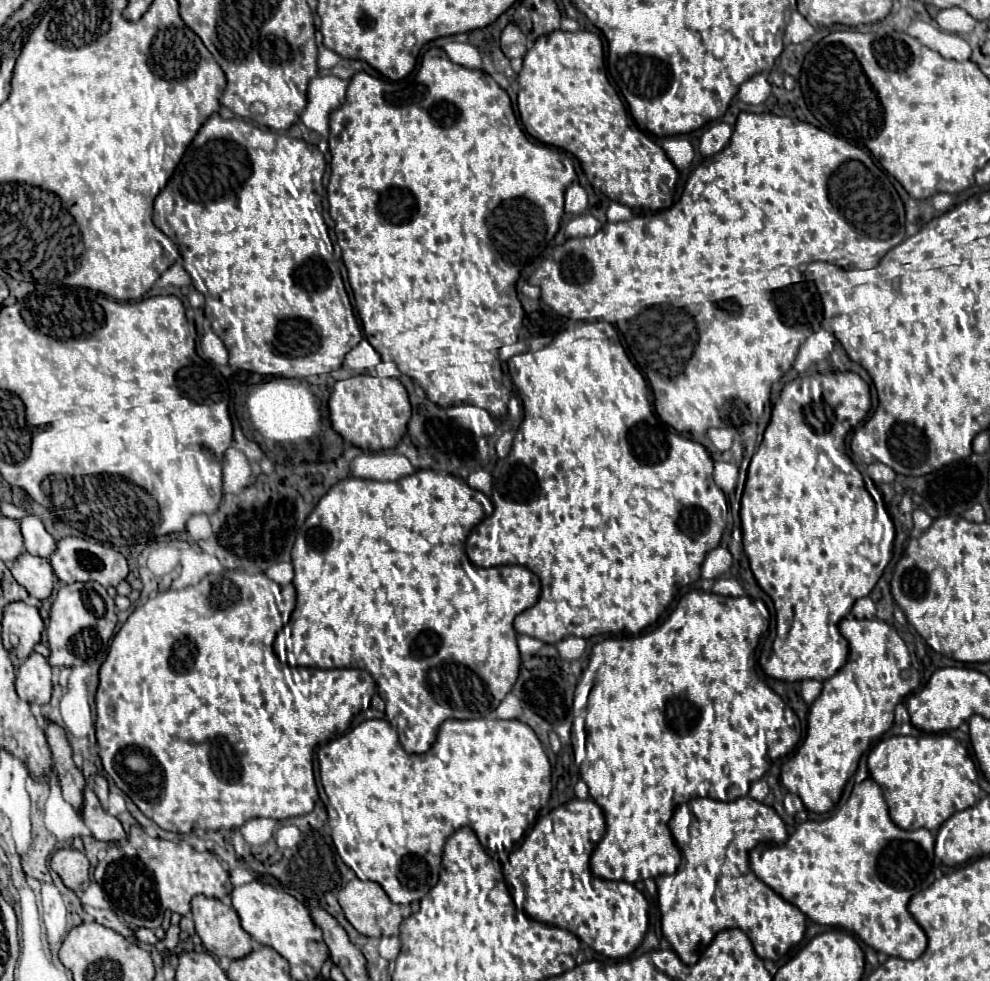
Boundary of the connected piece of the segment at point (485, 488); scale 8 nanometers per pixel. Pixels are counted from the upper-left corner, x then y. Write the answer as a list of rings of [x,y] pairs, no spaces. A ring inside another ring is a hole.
[[[485,469],[476,470],[472,472],[467,478],[467,484],[474,490],[484,492],[486,496],[490,496],[490,488],[492,488],[492,476],[486,472]]]

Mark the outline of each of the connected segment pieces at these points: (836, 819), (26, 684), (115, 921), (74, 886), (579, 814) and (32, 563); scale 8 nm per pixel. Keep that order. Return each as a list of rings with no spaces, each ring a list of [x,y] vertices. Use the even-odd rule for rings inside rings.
[[[872,778],[856,784],[848,802],[840,806],[832,816],[818,822],[808,820],[800,824],[794,834],[780,846],[768,846],[762,852],[762,844],[758,844],[754,850],[750,850],[752,872],[778,896],[800,908],[812,922],[824,926],[840,926],[848,932],[854,932],[876,952],[884,952],[888,956],[898,956],[904,960],[916,960],[926,950],[926,934],[910,916],[908,902],[916,892],[934,882],[932,866],[932,834],[926,828],[908,832],[894,826],[888,816],[882,788]]]
[[[30,654],[16,674],[16,692],[28,704],[46,704],[52,694],[52,668],[40,654]]]
[[[84,906],[84,910],[102,926],[118,932],[120,936],[124,938],[132,938],[134,936],[134,928],[128,926],[124,920],[120,920],[112,910],[96,910],[96,908],[90,908],[90,906]]]
[[[76,848],[58,850],[50,860],[50,868],[72,892],[82,892],[90,884],[90,862],[86,854]]]
[[[574,798],[536,820],[520,847],[510,853],[508,862],[513,869],[511,873],[503,869],[503,876],[516,908],[532,920],[566,928],[608,958],[626,958],[644,940],[648,916],[660,916],[660,912],[649,910],[651,902],[632,884],[602,880],[591,873],[591,854],[604,830],[600,806],[590,798]]]
[[[22,554],[10,568],[12,576],[20,586],[28,590],[30,596],[38,600],[46,600],[54,588],[54,574],[50,562],[46,558],[34,558],[32,554]]]

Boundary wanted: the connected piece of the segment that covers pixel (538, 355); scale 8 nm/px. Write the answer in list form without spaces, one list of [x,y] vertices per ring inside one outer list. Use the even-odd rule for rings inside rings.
[[[570,321],[573,323],[572,328],[563,329],[550,338],[547,343],[543,343],[543,336],[533,338],[530,342],[530,350],[533,352],[516,354],[508,360],[512,382],[516,384],[520,400],[524,404],[524,420],[515,433],[508,458],[498,460],[492,470],[494,514],[484,518],[470,532],[468,552],[466,552],[470,562],[476,566],[490,568],[490,566],[502,566],[502,564],[520,564],[520,566],[532,570],[540,578],[542,592],[540,592],[538,602],[532,608],[528,608],[516,616],[514,628],[518,634],[538,638],[546,644],[556,644],[568,636],[590,638],[592,634],[618,634],[618,632],[638,635],[644,628],[654,624],[658,620],[658,616],[672,602],[674,586],[689,584],[700,578],[702,558],[720,544],[728,513],[726,496],[712,478],[714,462],[712,462],[710,454],[706,452],[706,448],[694,440],[688,440],[688,438],[682,438],[680,434],[670,432],[668,428],[658,428],[658,418],[652,412],[652,406],[648,402],[646,379],[630,360],[628,354],[624,352],[624,348],[620,346],[620,338],[618,338],[614,326],[605,321]]]

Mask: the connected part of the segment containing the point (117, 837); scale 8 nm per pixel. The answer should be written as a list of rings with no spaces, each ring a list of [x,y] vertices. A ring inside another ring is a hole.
[[[84,790],[84,808],[82,808],[82,820],[90,828],[92,836],[102,842],[124,842],[126,832],[120,824],[120,820],[100,806],[94,790]]]

